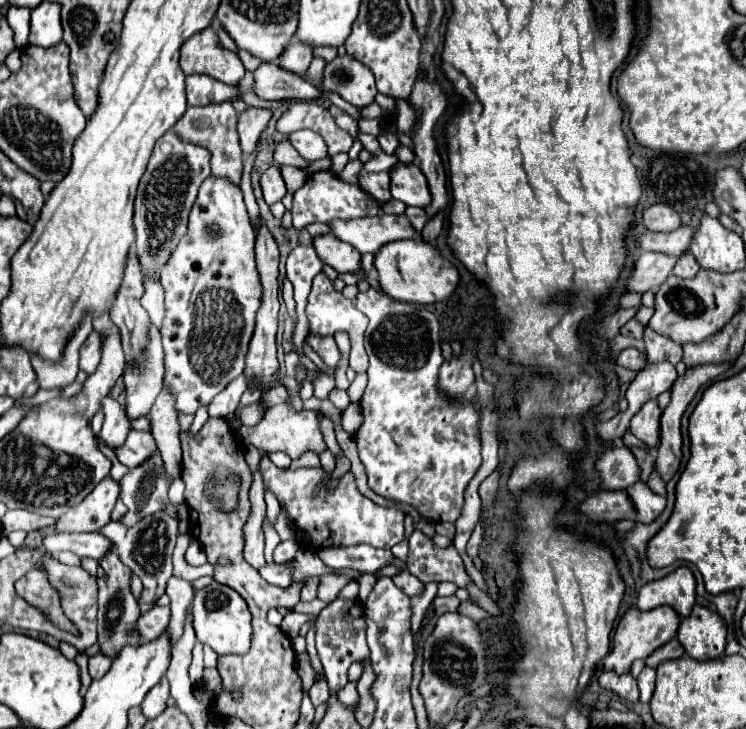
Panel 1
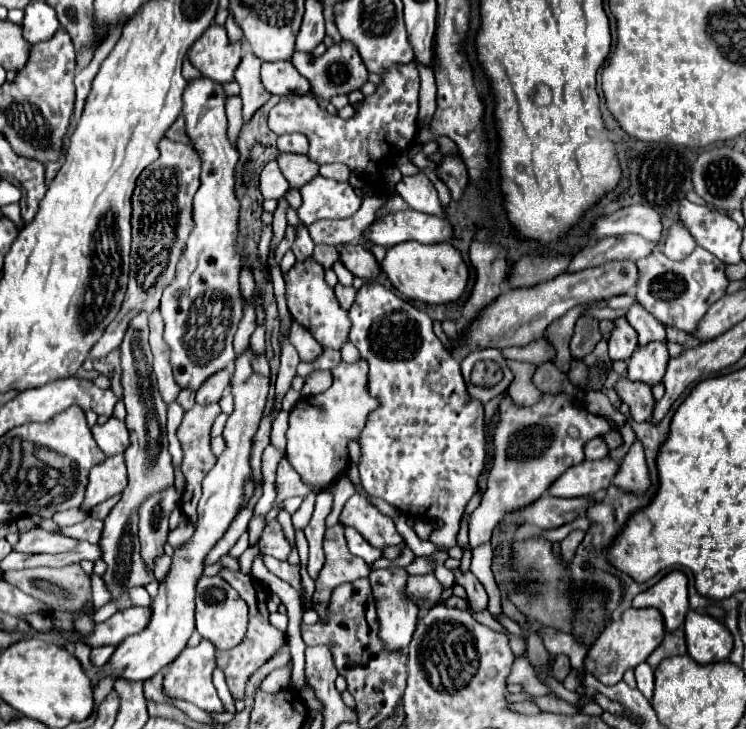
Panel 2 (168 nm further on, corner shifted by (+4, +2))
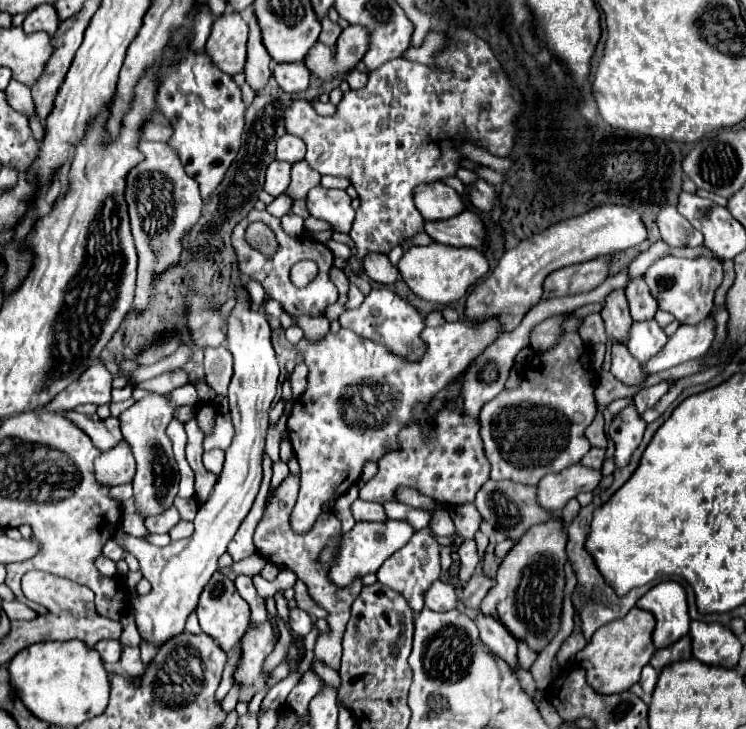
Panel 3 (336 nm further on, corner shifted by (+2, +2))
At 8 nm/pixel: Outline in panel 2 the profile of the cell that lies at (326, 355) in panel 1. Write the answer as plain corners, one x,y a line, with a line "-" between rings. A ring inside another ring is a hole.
292,324
290,328
290,336
288,336
290,344
296,348
300,360
303,362
311,362
322,352
322,346
314,340
314,336
300,324

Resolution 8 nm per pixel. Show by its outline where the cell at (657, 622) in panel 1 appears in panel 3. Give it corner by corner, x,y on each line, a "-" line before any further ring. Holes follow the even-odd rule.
632,608
624,618
618,618
594,632
584,650
576,654
576,662
586,668
588,684
602,694
618,694
628,690
634,682
640,680
640,670
650,662
656,652
652,642
652,632
656,618
640,608

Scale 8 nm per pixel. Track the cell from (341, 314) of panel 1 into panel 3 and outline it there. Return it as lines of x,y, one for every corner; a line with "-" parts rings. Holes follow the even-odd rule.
252,210
250,216
246,216
246,220
242,220
242,224
238,224
238,228
234,228
234,248
238,252
238,262
240,262
240,270
244,276
250,276
254,280
258,280
264,290
282,304
282,308
292,316
292,318
298,318
300,316
300,310
310,310
310,316
322,316
324,310
328,308
328,304
334,304
338,300
338,290
336,286
330,282
328,278
328,270
332,268
332,262
334,262
334,256
332,252
322,244
322,242
316,242
316,240
310,240
306,236
298,236
298,238
288,238
282,228
280,228
280,220
270,216
268,212
258,212
258,210
-
252,222
264,222
266,226
272,228
272,232
276,234
276,240
278,240
278,250
272,254
272,256
266,256
258,250
254,250
248,242
246,242
246,228
252,224
-
300,260
314,260
320,268
318,272
318,278
314,278
308,286
304,288
294,288
294,284
290,282
288,274
290,274
290,268
300,262

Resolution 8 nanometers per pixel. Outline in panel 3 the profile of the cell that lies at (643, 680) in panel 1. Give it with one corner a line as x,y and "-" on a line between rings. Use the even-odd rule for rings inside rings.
646,664
646,666
642,668
642,678
640,678
642,690
644,690
646,694
652,694
652,690
654,690
654,686
656,686
656,680
658,680
658,672
656,672
650,664

